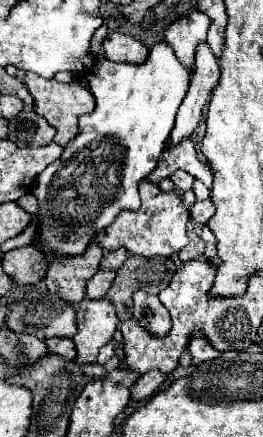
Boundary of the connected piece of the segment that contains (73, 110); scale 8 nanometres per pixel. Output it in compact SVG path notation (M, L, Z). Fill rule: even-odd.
M27 72L25 74L25 86L29 90L29 94L33 96L33 104L35 104L35 112L39 116L43 116L55 130L55 142L59 146L65 146L69 140L73 140L79 132L77 128L77 118L81 114L91 114L93 108L95 108L95 98L91 96L91 90L85 88L83 84L77 84L77 82L71 82L71 84L61 84L57 80L45 80L41 76L35 76L33 72Z

